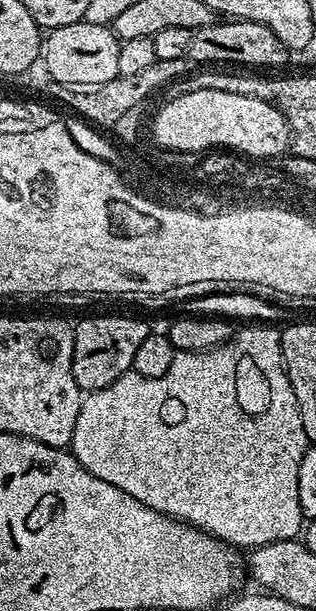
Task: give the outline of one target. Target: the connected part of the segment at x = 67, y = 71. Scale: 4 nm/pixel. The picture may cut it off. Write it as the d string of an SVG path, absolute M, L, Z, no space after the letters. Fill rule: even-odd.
M88 20L66 24L64 27L51 30L44 39L42 48L42 64L44 63L48 77L60 83L106 83L118 76L118 55L121 42L115 36L111 26L94 24Z

